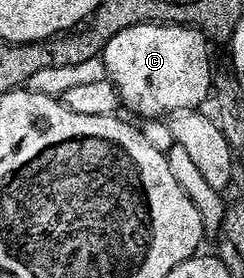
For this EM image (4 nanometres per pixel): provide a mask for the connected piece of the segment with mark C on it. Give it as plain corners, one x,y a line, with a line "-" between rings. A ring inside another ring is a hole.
148,23
119,30
109,39
101,54
106,69
106,80
115,87
122,108
132,109
139,117
163,117
182,109
198,110
211,90
213,54
207,50
209,38
193,25
182,23

